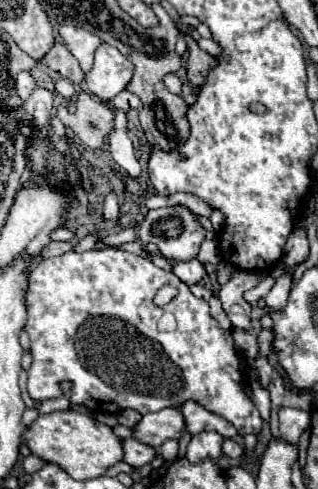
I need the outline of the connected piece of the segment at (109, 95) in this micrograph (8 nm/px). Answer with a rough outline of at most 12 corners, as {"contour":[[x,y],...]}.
{"contour":[[113,46],[95,50],[85,82],[101,100],[113,100],[135,66]]}

